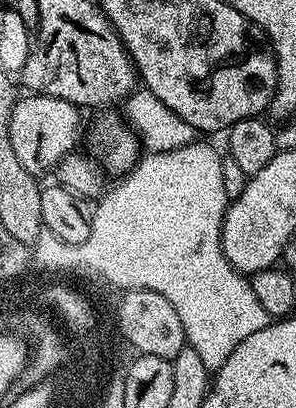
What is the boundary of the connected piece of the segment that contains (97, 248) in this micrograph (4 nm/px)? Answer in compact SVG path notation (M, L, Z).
M194 141L171 152L149 153L138 158L132 171L118 182L121 184L93 207L91 237L82 242L85 251L75 256L76 262L93 267L101 280L121 287L122 292L154 291L167 297L171 309L179 313L186 344L199 353L203 365L207 365L211 373L216 373L251 333L259 333L259 329L271 321L267 309L263 309L255 298L252 282L236 271L223 253L221 223L225 219L227 200L223 189L222 156L221 151Z

